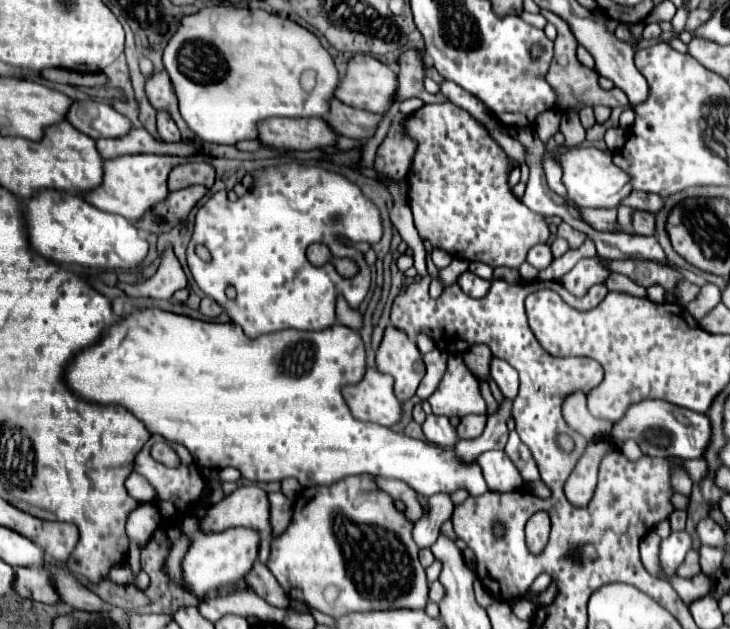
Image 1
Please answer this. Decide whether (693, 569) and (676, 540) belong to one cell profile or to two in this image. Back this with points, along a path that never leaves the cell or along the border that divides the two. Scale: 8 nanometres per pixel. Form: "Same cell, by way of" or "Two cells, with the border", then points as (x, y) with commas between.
Two cells, with the border (675, 575), (678, 567), (684, 562), (688, 551), (693, 549)

